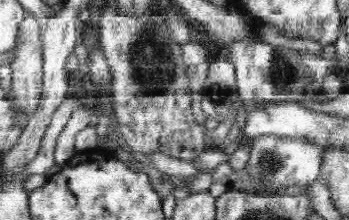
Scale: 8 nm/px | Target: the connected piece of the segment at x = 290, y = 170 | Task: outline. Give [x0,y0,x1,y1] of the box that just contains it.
[246,135,322,188]

